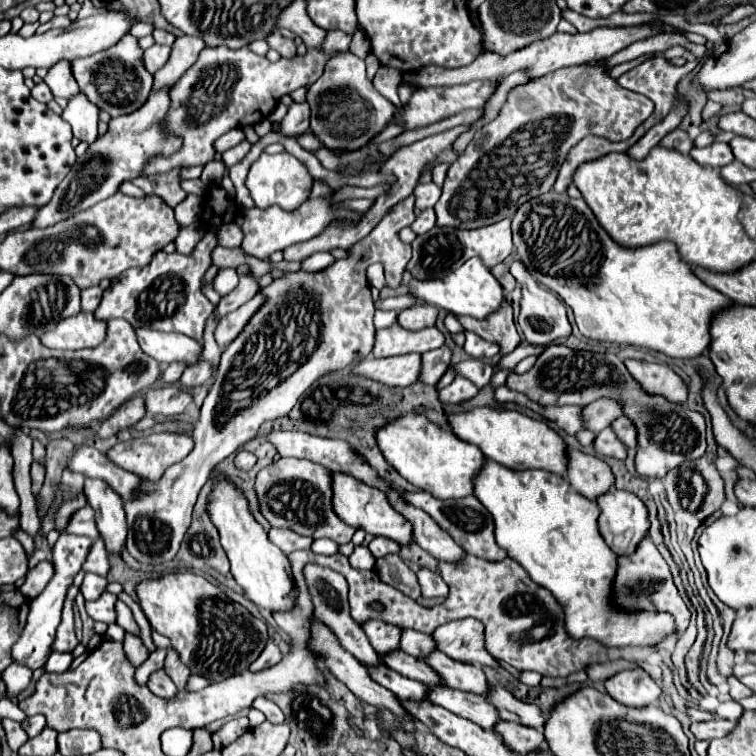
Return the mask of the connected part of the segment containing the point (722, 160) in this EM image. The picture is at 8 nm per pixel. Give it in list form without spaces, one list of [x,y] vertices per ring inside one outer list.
[[[717,141],[713,145],[709,145],[709,147],[703,147],[703,149],[693,147],[689,155],[699,165],[715,167],[715,169],[719,169],[719,167],[723,167],[723,165],[727,165],[727,163],[731,163],[735,159],[733,153],[731,153],[731,147],[727,143],[717,143]]]

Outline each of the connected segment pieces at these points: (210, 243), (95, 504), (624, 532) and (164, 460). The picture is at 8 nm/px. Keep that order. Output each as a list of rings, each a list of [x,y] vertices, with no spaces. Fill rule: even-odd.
[[[205,231],[203,239],[199,241],[191,257],[179,255],[177,251],[171,255],[167,255],[165,251],[159,251],[147,267],[125,271],[125,275],[113,279],[109,289],[103,291],[95,317],[103,321],[121,317],[121,319],[127,319],[135,327],[175,331],[175,333],[183,333],[201,341],[205,321],[213,313],[211,301],[201,293],[201,277],[211,265],[211,249],[215,245],[217,243],[213,237],[213,231]],[[147,313],[149,313],[149,321],[147,321]]]
[[[85,479],[85,499],[87,499],[89,507],[95,511],[95,525],[107,547],[107,553],[119,555],[123,551],[125,537],[127,537],[127,521],[125,521],[123,501],[119,499],[119,495],[115,495],[115,491],[111,491],[111,487],[107,487],[107,483],[99,483],[99,479]]]
[[[611,489],[597,503],[601,509],[599,531],[605,543],[617,555],[633,555],[641,539],[649,535],[645,503],[637,495],[619,489]]]
[[[163,431],[163,433],[151,433],[151,435],[143,435],[143,437],[135,437],[135,439],[129,439],[129,441],[123,441],[123,443],[117,443],[115,447],[111,447],[105,455],[111,463],[115,463],[117,467],[123,467],[125,471],[131,471],[143,479],[149,479],[149,481],[159,481],[163,471],[181,461],[191,449],[193,449],[193,437],[185,435],[185,433],[169,433],[169,431]]]

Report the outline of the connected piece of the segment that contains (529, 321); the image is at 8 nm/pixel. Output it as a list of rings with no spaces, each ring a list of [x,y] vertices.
[[[515,259],[509,267],[511,275],[517,279],[517,283],[523,289],[523,297],[521,297],[521,313],[519,313],[519,327],[525,335],[525,341],[531,345],[551,345],[559,339],[565,339],[571,335],[571,323],[567,319],[567,309],[565,303],[551,291],[539,287],[535,283],[535,279],[531,277],[531,273],[523,267],[523,263],[519,259]]]

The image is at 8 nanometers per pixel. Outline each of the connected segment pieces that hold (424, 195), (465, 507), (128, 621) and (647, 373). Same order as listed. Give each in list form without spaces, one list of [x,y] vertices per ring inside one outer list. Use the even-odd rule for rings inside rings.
[[[423,183],[423,185],[415,187],[413,195],[415,195],[415,207],[427,209],[437,203],[437,199],[441,197],[441,189],[435,183]]]
[[[401,491],[401,497],[403,497],[405,503],[409,503],[413,507],[419,507],[425,513],[429,513],[433,517],[433,521],[441,529],[445,529],[455,539],[455,543],[459,543],[459,547],[463,547],[469,555],[475,555],[475,557],[485,559],[485,561],[503,561],[507,557],[507,553],[501,547],[497,547],[497,543],[495,543],[493,517],[479,503],[479,499],[475,495],[469,495],[469,497],[463,497],[463,499],[449,499],[447,503],[441,501],[441,499],[435,499],[433,495],[425,493],[425,491],[417,491],[417,493]]]
[[[117,601],[115,603],[115,611],[117,611],[117,623],[125,629],[125,631],[135,631],[135,635],[139,635],[139,627],[131,615],[131,609],[123,603],[123,601]]]
[[[625,359],[623,363],[645,391],[663,395],[673,403],[683,403],[687,399],[687,385],[667,365],[647,363],[639,359]]]

